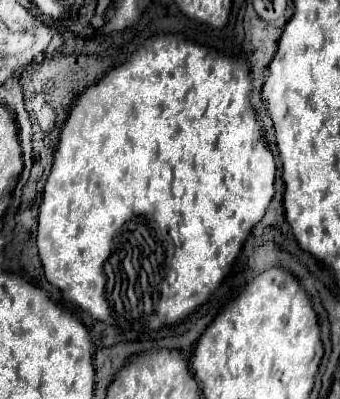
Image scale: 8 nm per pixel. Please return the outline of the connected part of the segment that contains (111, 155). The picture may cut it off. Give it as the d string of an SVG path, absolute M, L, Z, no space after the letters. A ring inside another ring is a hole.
M161 34L145 40L127 62L115 66L101 80L81 92L69 110L67 122L61 128L59 144L53 156L53 168L43 188L43 200L37 218L37 250L45 276L53 286L65 292L65 298L69 302L87 310L93 318L113 324L121 330L157 330L161 326L177 324L211 296L211 292L229 272L253 226L265 216L267 206L275 194L275 160L255 118L255 110L251 106L251 90L253 78L243 56L237 58L231 54L211 52L205 46L183 40L179 36Z

